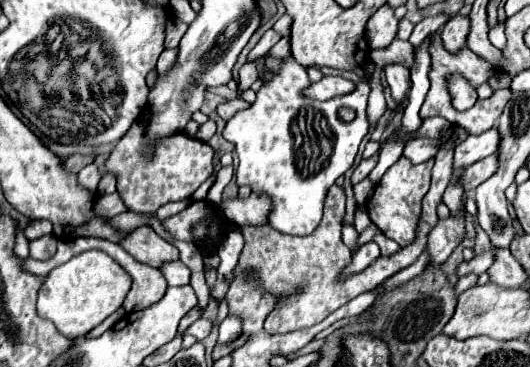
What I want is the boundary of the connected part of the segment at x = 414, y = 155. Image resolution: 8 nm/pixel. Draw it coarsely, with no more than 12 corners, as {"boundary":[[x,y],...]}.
{"boundary":[[406,147],[404,157],[412,163],[428,161],[430,147]]}

